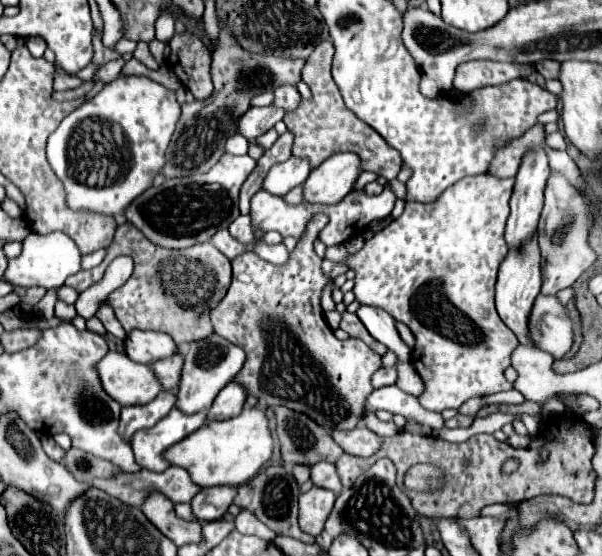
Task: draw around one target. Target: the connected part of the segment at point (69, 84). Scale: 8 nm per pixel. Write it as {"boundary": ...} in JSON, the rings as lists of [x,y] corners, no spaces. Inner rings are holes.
{"boundary":[[[57,66],[57,76],[55,76],[55,86],[53,86],[53,90],[69,90],[69,88],[77,88],[77,86],[81,86],[81,84],[83,84],[83,82],[81,82],[79,78],[65,74],[65,72]]]}

